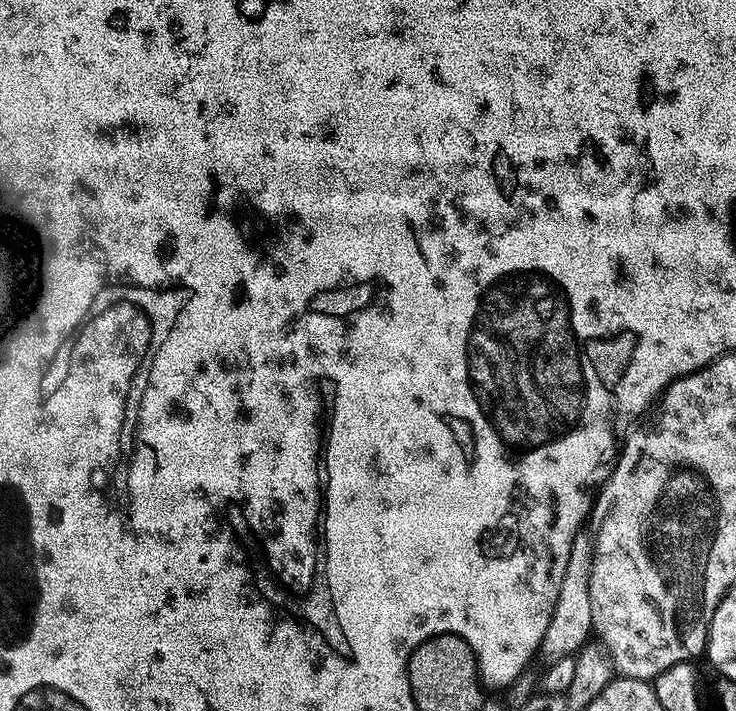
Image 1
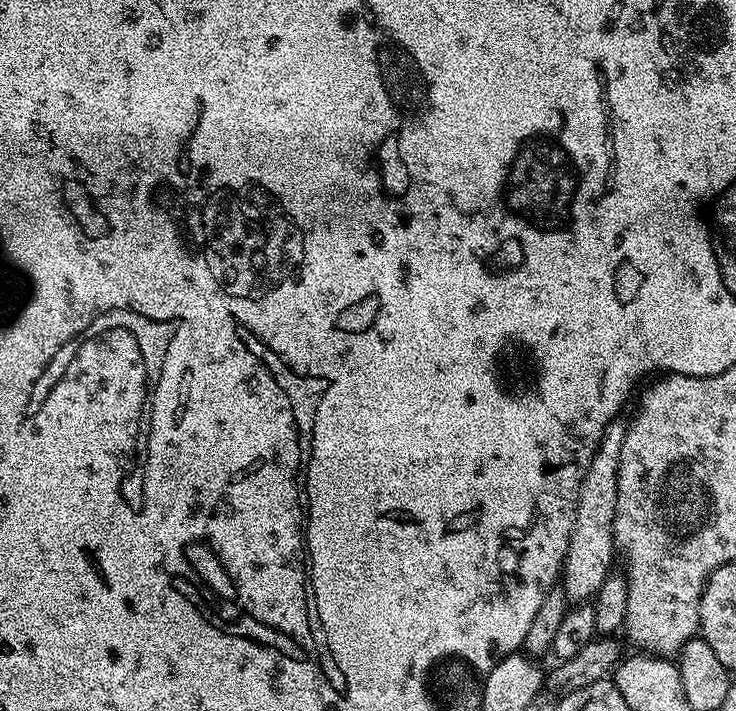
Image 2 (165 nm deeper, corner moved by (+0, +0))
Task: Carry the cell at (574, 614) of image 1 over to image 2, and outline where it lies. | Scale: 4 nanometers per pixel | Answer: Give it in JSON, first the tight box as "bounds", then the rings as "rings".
{"bounds":[562,422,625,602],"rings":[[[613,422],[608,425],[580,483],[574,510],[574,526],[570,530],[568,553],[562,569],[562,589],[572,602],[591,601],[614,568],[612,531],[618,502],[618,462],[625,431],[623,423],[620,425],[620,422]]]}

